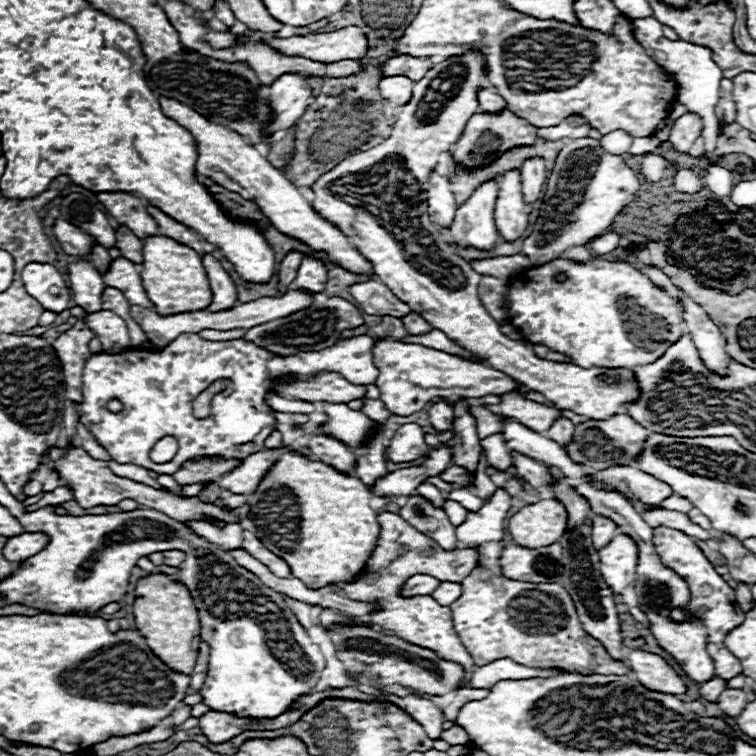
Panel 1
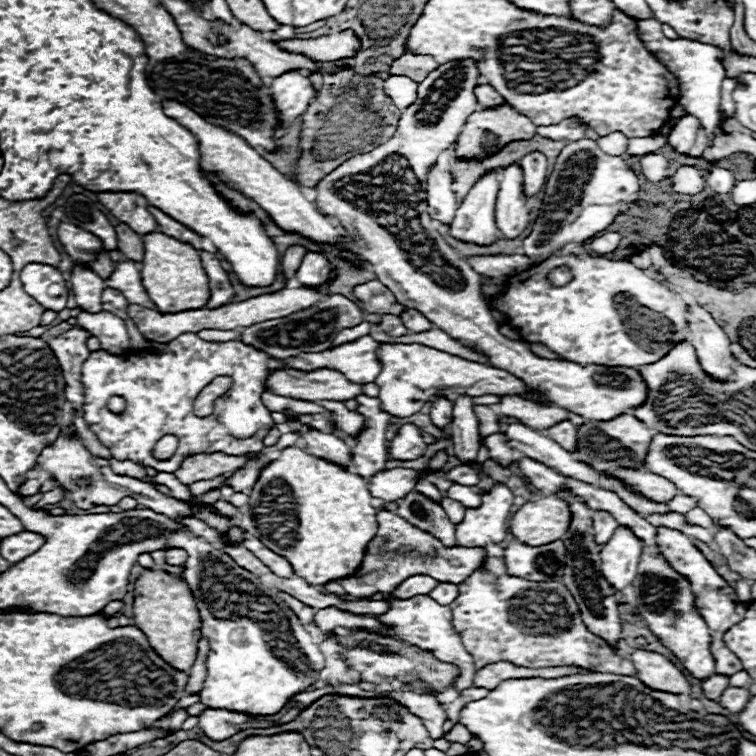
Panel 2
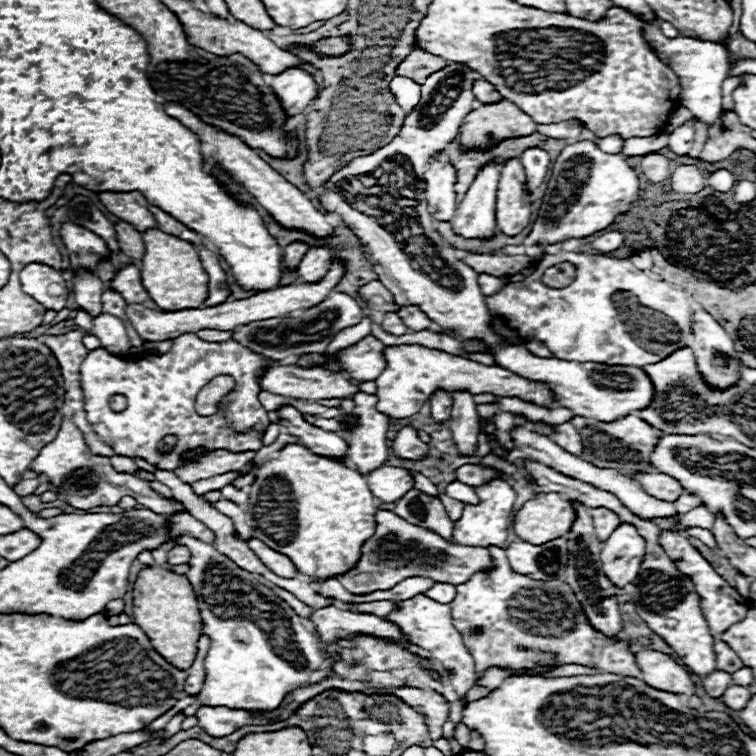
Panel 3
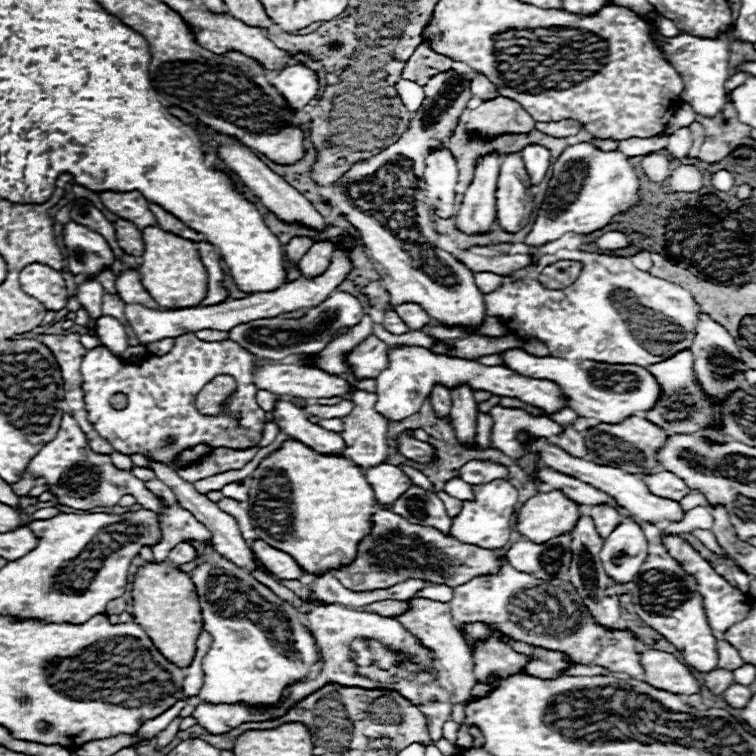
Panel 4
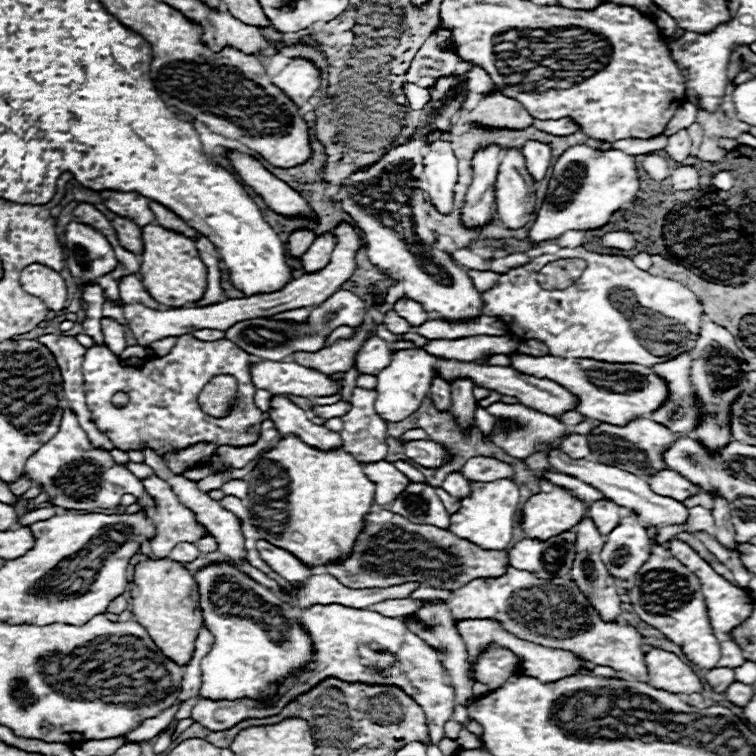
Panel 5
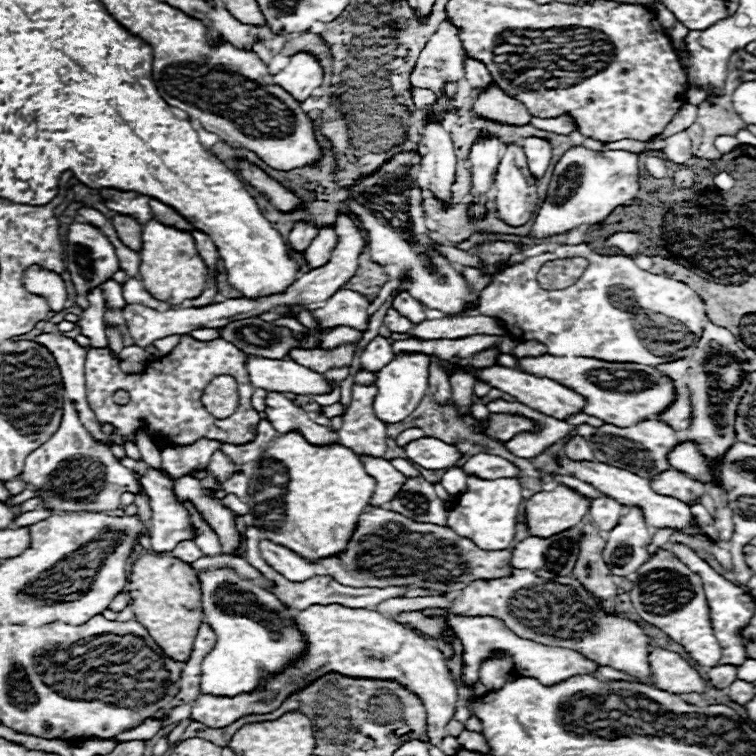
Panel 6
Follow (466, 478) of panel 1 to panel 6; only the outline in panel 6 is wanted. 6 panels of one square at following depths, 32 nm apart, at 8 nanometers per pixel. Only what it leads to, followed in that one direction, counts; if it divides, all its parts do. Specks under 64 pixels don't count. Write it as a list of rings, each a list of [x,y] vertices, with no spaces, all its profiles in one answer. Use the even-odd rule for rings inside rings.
[[[476,454],[472,456],[462,470],[466,472],[466,476],[478,476],[482,480],[496,480],[502,476],[516,476],[518,468],[498,456],[490,456],[490,454]]]

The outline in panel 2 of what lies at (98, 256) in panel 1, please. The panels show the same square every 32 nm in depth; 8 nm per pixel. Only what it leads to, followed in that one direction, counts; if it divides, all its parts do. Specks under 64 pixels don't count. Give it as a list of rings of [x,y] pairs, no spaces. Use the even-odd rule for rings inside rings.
[[[106,250],[98,254],[98,260],[94,260],[92,268],[94,268],[94,272],[96,272],[98,276],[102,276],[102,278],[108,278],[108,276],[112,274],[112,260],[110,260],[110,256],[108,256]]]

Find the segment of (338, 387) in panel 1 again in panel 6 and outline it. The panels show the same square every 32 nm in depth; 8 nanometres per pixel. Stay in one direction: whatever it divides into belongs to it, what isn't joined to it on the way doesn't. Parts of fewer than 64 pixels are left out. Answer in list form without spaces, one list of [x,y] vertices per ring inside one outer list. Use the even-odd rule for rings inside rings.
[[[248,358],[246,370],[250,374],[252,386],[264,388],[268,392],[292,392],[310,396],[310,394],[328,394],[332,390],[324,374],[304,368],[294,360]]]

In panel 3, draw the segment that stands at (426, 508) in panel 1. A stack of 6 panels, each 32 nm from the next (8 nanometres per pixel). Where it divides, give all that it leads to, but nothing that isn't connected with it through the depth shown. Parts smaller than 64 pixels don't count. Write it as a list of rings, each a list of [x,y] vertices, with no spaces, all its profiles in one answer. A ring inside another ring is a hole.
[[[416,488],[396,502],[394,512],[408,520],[410,524],[438,532],[444,540],[454,540],[454,522],[446,516],[446,510],[438,498],[432,498]]]

